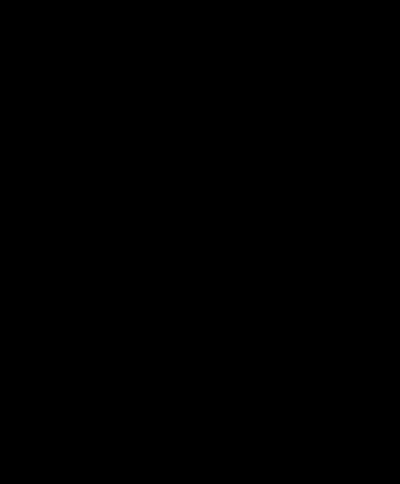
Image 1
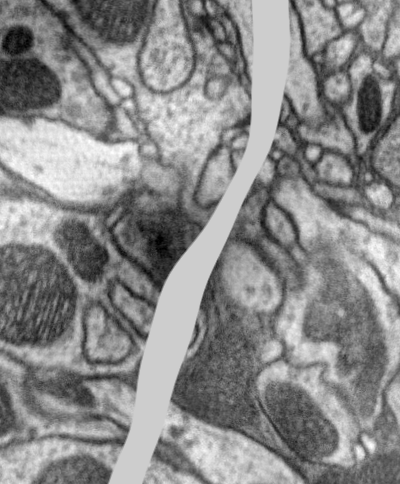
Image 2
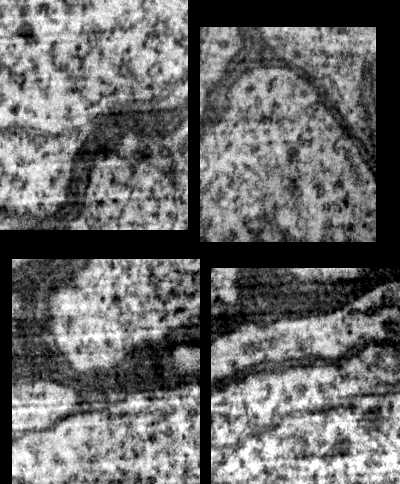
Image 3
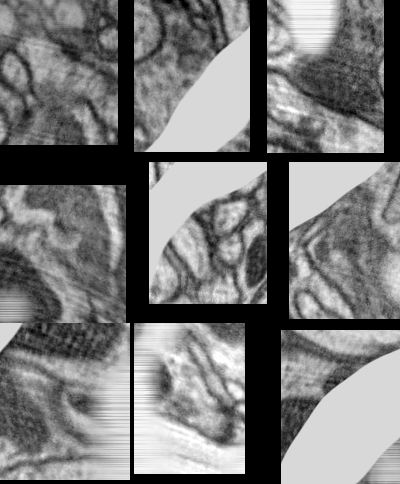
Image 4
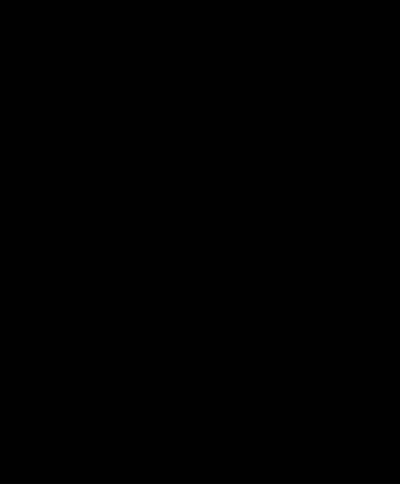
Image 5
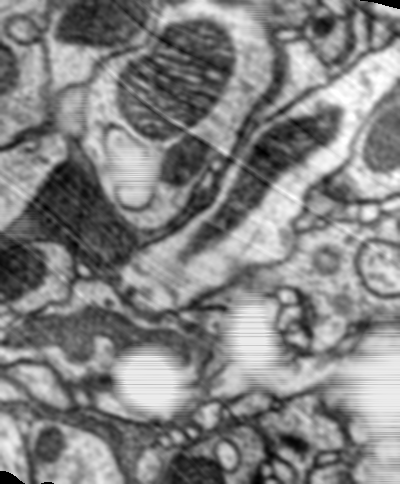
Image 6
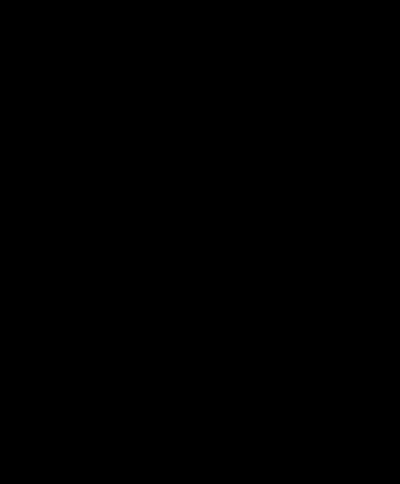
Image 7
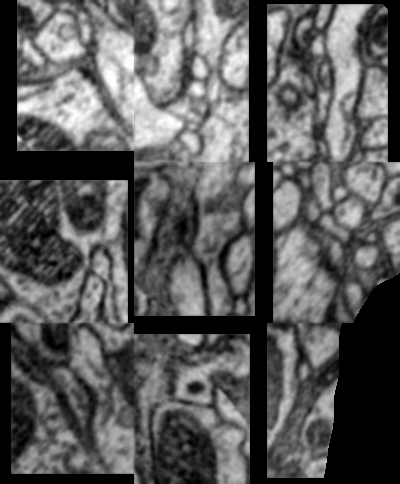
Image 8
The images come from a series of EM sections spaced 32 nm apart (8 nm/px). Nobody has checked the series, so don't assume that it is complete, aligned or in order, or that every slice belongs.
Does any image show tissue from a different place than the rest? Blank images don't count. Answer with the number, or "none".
3

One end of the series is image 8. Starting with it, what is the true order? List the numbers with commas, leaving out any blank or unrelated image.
8, 4, 2, 6

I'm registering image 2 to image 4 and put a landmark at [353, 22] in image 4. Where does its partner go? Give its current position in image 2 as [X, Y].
[226, 335]

